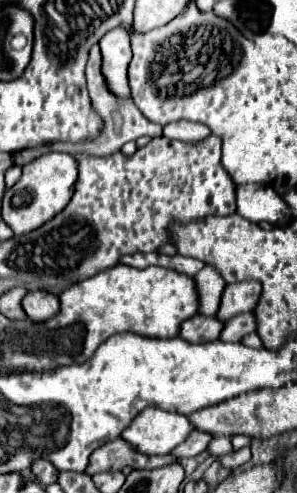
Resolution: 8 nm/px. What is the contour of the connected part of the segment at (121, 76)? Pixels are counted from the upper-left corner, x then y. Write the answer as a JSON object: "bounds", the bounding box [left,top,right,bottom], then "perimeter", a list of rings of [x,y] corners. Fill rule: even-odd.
{"bounds":[100,28,132,96],"perimeter":[[[112,28],[100,40],[102,50],[102,72],[106,72],[106,80],[110,80],[110,88],[118,92],[118,96],[130,96],[126,68],[132,58],[130,52],[130,34],[124,28]]]}

